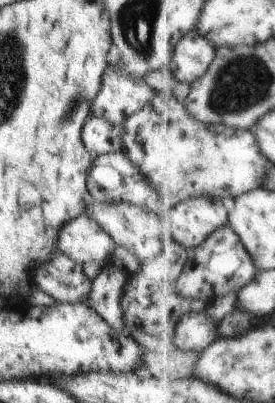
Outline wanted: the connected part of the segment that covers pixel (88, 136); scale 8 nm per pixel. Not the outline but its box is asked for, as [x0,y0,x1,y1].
[81,114,123,156]

